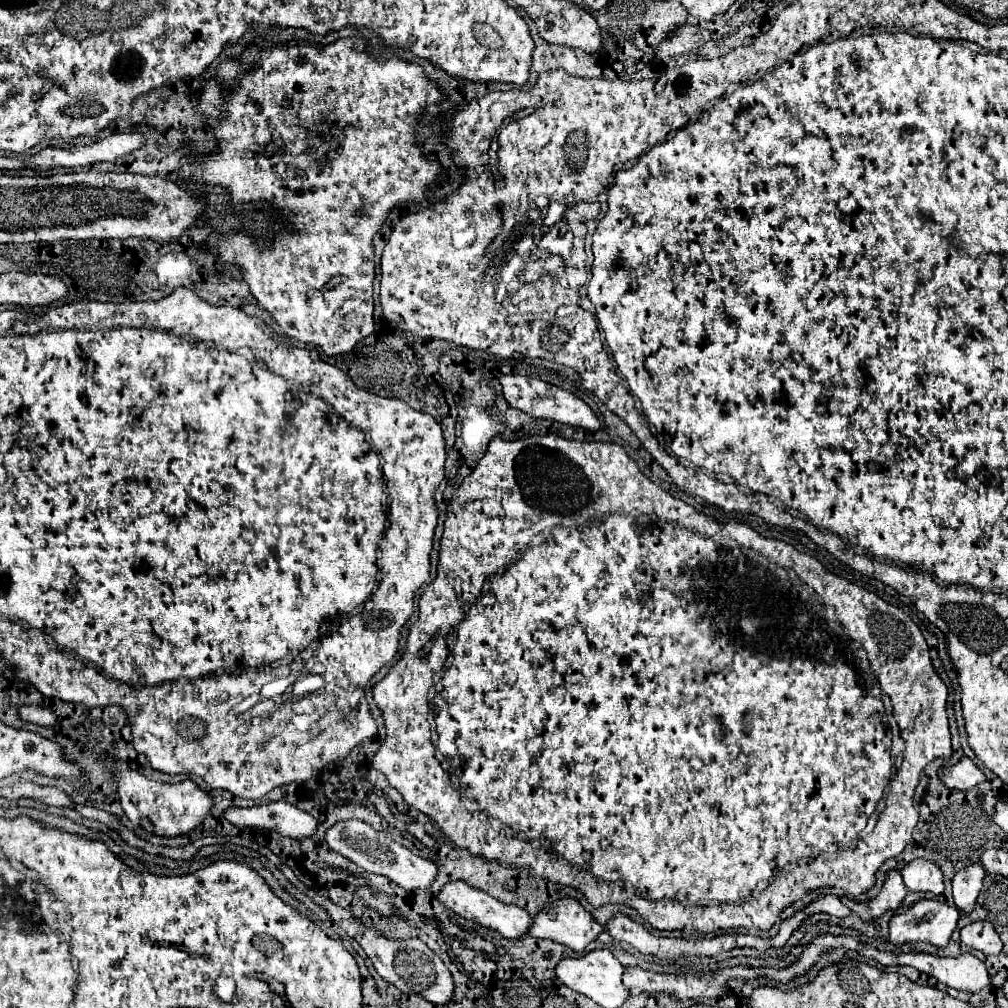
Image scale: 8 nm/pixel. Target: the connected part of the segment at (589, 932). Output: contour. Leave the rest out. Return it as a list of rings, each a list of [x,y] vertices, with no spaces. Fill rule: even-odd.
[[[573,897],[557,901],[557,907],[543,907],[531,917],[529,935],[563,943],[575,951],[583,951],[603,931],[591,913]]]

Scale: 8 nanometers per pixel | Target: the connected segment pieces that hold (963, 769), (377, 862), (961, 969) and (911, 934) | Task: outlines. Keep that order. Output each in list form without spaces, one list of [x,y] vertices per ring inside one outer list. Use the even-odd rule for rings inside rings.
[[[963,757],[955,765],[941,767],[939,777],[949,789],[959,789],[959,791],[967,791],[967,789],[979,785],[981,781],[985,781],[983,771],[969,757]]]
[[[349,819],[349,821],[335,823],[331,829],[325,831],[325,841],[333,851],[347,857],[349,861],[359,865],[361,869],[365,869],[369,873],[385,875],[403,889],[411,889],[411,891],[427,889],[433,883],[435,875],[437,875],[437,867],[431,861],[427,861],[423,857],[417,857],[407,847],[395,843],[385,833],[375,831],[371,825],[367,825],[367,823],[359,821],[359,819]]]
[[[869,951],[873,959],[881,965],[909,965],[915,967],[941,983],[965,989],[965,991],[981,991],[985,985],[989,985],[989,973],[975,955],[961,953],[959,957],[939,957],[931,953],[917,953],[917,951],[905,951],[905,953],[893,953],[893,951]]]
[[[933,899],[915,901],[903,913],[895,913],[889,921],[889,941],[927,941],[931,945],[947,945],[957,927],[959,911]]]

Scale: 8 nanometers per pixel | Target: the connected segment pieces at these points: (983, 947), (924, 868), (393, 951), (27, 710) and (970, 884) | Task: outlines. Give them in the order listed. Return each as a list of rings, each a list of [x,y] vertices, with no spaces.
[[[975,921],[961,929],[961,941],[985,955],[1001,953],[1001,939],[989,921]]]
[[[915,859],[901,869],[901,875],[909,891],[929,891],[935,895],[943,893],[943,873],[933,861]]]
[[[285,865],[281,867],[281,871],[287,875],[287,879],[289,879],[299,891],[303,891],[305,895],[309,895],[317,905],[325,907],[325,909],[329,911],[331,919],[333,919],[335,923],[339,923],[339,925],[347,931],[347,935],[351,935],[351,937],[355,937],[355,939],[359,941],[361,949],[369,955],[375,971],[377,971],[387,983],[393,983],[393,985],[395,985],[399,991],[403,991],[403,993],[421,995],[423,999],[427,999],[427,1001],[431,1001],[431,1003],[447,1003],[447,1001],[451,1001],[451,995],[453,995],[453,979],[451,979],[451,973],[449,973],[449,969],[443,965],[443,961],[441,961],[421,939],[413,939],[413,937],[411,937],[411,939],[389,939],[389,937],[381,935],[375,927],[369,927],[369,925],[365,925],[363,921],[355,919],[353,913],[351,913],[351,909],[345,909],[345,907],[333,903],[331,899],[319,895],[315,889],[305,887],[301,881],[297,881],[297,877],[295,877]]]
[[[23,705],[19,707],[19,719],[25,723],[35,723],[41,727],[55,727],[57,715],[51,709],[39,707],[39,705]]]
[[[973,863],[965,869],[961,869],[953,877],[953,899],[955,899],[957,907],[963,909],[965,913],[973,911],[977,895],[983,887],[983,877],[985,877],[985,869],[981,867],[981,863]]]

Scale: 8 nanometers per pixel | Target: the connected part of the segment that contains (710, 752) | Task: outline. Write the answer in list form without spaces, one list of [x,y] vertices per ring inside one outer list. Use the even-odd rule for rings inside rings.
[[[533,435],[533,437],[515,439],[515,441],[505,441],[505,439],[493,437],[491,443],[489,443],[489,449],[487,449],[487,453],[485,453],[485,457],[479,461],[479,465],[475,467],[475,471],[473,471],[473,473],[461,483],[461,487],[453,493],[453,501],[451,501],[449,511],[447,511],[445,531],[443,531],[443,537],[441,537],[439,563],[437,563],[437,565],[439,565],[439,573],[437,573],[435,581],[433,581],[429,587],[425,587],[425,591],[423,591],[421,597],[419,597],[419,619],[417,619],[417,623],[415,623],[415,625],[411,627],[411,631],[409,631],[409,637],[407,637],[407,651],[405,651],[405,655],[401,657],[401,661],[397,661],[397,663],[391,667],[391,671],[387,673],[387,677],[381,679],[381,681],[379,681],[377,685],[373,685],[373,689],[371,689],[373,699],[375,699],[375,703],[379,705],[379,709],[381,709],[381,713],[383,713],[383,719],[385,719],[385,727],[387,727],[387,737],[385,737],[385,741],[381,743],[379,751],[375,753],[371,765],[373,765],[377,771],[381,771],[381,773],[389,779],[389,783],[391,783],[391,785],[403,795],[403,799],[405,799],[411,807],[415,807],[417,811],[429,815],[429,817],[431,817],[431,819],[443,829],[443,833],[445,833],[445,835],[447,835],[457,847],[465,847],[465,849],[469,849],[473,855],[481,855],[481,857],[487,857],[487,859],[497,859],[497,861],[507,863],[507,865],[527,867],[527,869],[531,869],[531,873],[537,875],[537,877],[545,877],[545,879],[549,879],[549,881],[555,881],[555,883],[559,881],[559,883],[563,883],[563,885],[571,885],[571,887],[575,887],[575,889],[581,889],[581,891],[587,895],[587,899],[589,899],[589,903],[591,903],[593,907],[599,907],[599,905],[605,905],[605,903],[625,903],[625,905],[637,909],[637,911],[641,913],[643,919],[647,919],[655,929],[661,929],[661,931],[663,931],[663,929],[667,929],[667,931],[679,929],[679,931],[703,931],[703,933],[711,933],[713,929],[739,929],[739,927],[745,927],[745,929],[751,929],[751,927],[757,927],[757,929],[769,929],[769,927],[775,923],[775,919],[777,919],[777,915],[781,913],[781,909],[785,909],[785,907],[791,905],[793,901],[801,899],[801,897],[803,897],[807,891],[811,891],[811,889],[837,887],[837,889],[843,889],[845,893],[849,893],[851,897],[857,897],[857,895],[861,895],[863,891],[867,891],[869,887],[873,887],[873,883],[875,883],[875,871],[883,865],[885,859],[891,859],[891,857],[899,855],[899,853],[905,849],[905,845],[913,839],[913,829],[915,829],[917,819],[919,819],[919,813],[917,813],[917,809],[913,807],[913,791],[915,791],[917,781],[919,781],[919,765],[911,765],[911,767],[909,767],[909,773],[907,773],[907,771],[903,773],[903,771],[899,769],[897,779],[895,779],[895,785],[893,785],[893,789],[891,789],[889,795],[887,795],[887,805],[885,805],[885,809],[883,809],[883,811],[879,811],[878,809],[879,799],[883,797],[883,789],[885,789],[885,785],[887,785],[887,781],[889,781],[889,777],[891,777],[891,769],[893,769],[893,763],[891,763],[892,734],[889,733],[888,729],[893,727],[888,726],[894,726],[897,724],[899,733],[901,733],[901,739],[905,739],[905,741],[915,739],[915,743],[913,743],[913,755],[909,757],[909,761],[911,761],[911,763],[921,763],[921,769],[923,769],[929,761],[933,761],[933,759],[937,759],[937,757],[951,757],[951,753],[953,753],[953,749],[951,749],[951,733],[949,733],[949,723],[947,723],[947,709],[945,709],[945,703],[947,703],[947,687],[945,687],[945,683],[943,683],[933,671],[927,669],[927,665],[931,665],[931,657],[929,657],[929,647],[927,647],[927,643],[925,643],[923,633],[919,631],[919,627],[917,627],[917,625],[909,619],[909,615],[905,615],[899,607],[889,605],[889,603],[885,603],[881,597],[877,597],[875,593],[869,593],[869,591],[865,591],[865,589],[861,589],[861,587],[849,583],[847,579],[829,573],[829,571],[827,571],[817,559],[813,559],[813,557],[809,557],[809,555],[803,555],[803,553],[795,551],[795,549],[789,547],[787,543],[783,543],[783,541],[773,541],[773,539],[765,539],[765,537],[761,537],[757,531],[753,531],[751,527],[741,525],[741,523],[719,523],[719,521],[709,519],[707,515],[699,513],[695,507],[687,505],[685,501],[675,499],[675,497],[669,495],[667,491],[663,491],[661,487],[657,487],[655,483],[651,483],[651,481],[639,471],[639,467],[627,457],[627,453],[623,451],[621,445],[617,445],[617,443],[599,443],[599,441],[589,443],[589,441],[575,441],[575,439],[569,441],[569,443],[557,443],[557,441],[559,441],[557,435],[543,435],[543,437]],[[555,527],[557,527],[557,531],[553,531],[553,535],[549,535],[549,539],[541,539],[541,541],[539,541],[541,547],[529,547],[529,551],[525,551],[525,555],[521,555],[521,559],[515,559],[515,557],[517,557],[527,545],[531,545],[531,541],[533,541],[535,535],[539,535],[539,533],[545,531],[545,529],[555,529]],[[869,663],[871,663],[871,671],[875,671],[875,677],[877,677],[877,683],[879,683],[881,691],[891,699],[891,707],[883,707],[883,699],[881,699],[883,695],[881,695],[881,691],[877,691],[877,683],[873,683],[873,675],[869,675]],[[431,731],[432,735],[437,734],[437,749],[443,753],[443,757],[447,759],[447,763],[451,766],[441,767],[441,763],[437,761],[436,747],[435,743],[433,743],[433,739],[431,739]],[[451,767],[453,767],[453,771],[459,775],[459,781],[461,781],[461,789],[463,789],[463,793],[465,793],[469,799],[477,801],[479,807],[481,807],[481,811],[467,811],[467,809],[465,809],[465,805],[463,805],[463,801],[461,801],[461,789],[453,787],[452,776],[454,774]],[[483,811],[485,811],[489,817],[499,819],[499,821],[503,823],[504,833],[503,831],[497,831],[497,829],[492,827],[489,817],[487,817]]]

